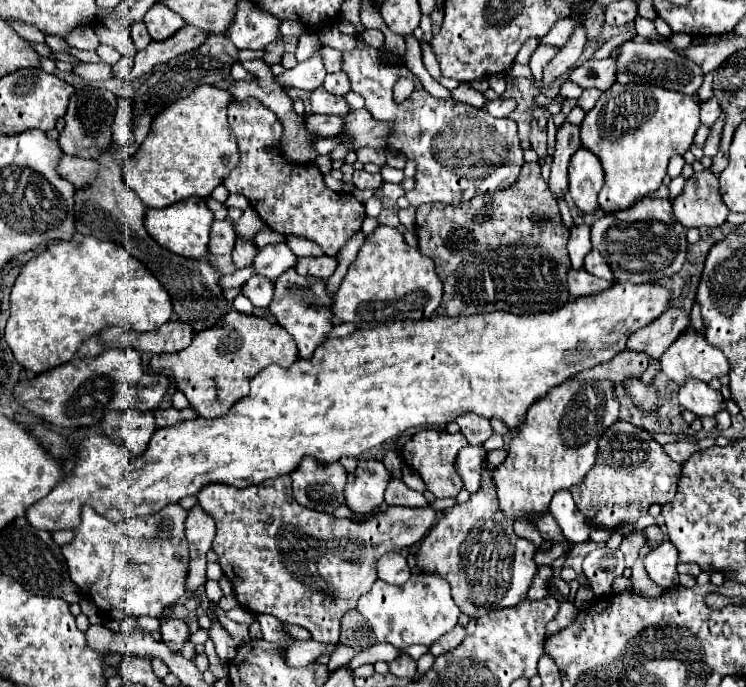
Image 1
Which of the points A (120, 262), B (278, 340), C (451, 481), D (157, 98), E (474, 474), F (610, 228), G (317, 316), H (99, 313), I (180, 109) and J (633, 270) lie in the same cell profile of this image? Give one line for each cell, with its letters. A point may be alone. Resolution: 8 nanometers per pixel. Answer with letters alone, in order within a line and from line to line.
A H
B
C
D
E
F J
G
I

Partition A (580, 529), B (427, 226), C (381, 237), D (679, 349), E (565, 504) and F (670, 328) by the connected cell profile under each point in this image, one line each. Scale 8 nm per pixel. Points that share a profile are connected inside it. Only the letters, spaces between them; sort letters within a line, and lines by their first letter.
A E
B
C
D
F

